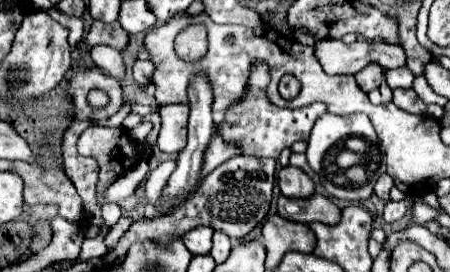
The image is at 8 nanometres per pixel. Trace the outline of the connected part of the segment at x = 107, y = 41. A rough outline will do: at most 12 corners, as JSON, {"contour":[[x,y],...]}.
{"contour":[[93,21],[89,35],[81,41],[123,49],[127,33],[113,21]]}

